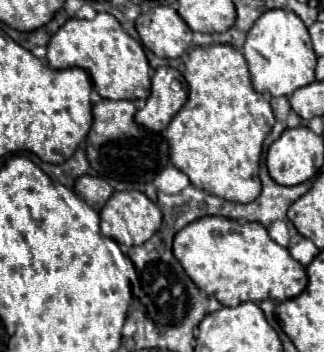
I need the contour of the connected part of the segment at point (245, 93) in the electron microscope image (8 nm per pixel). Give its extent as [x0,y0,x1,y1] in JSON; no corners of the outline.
[165,45,275,203]

